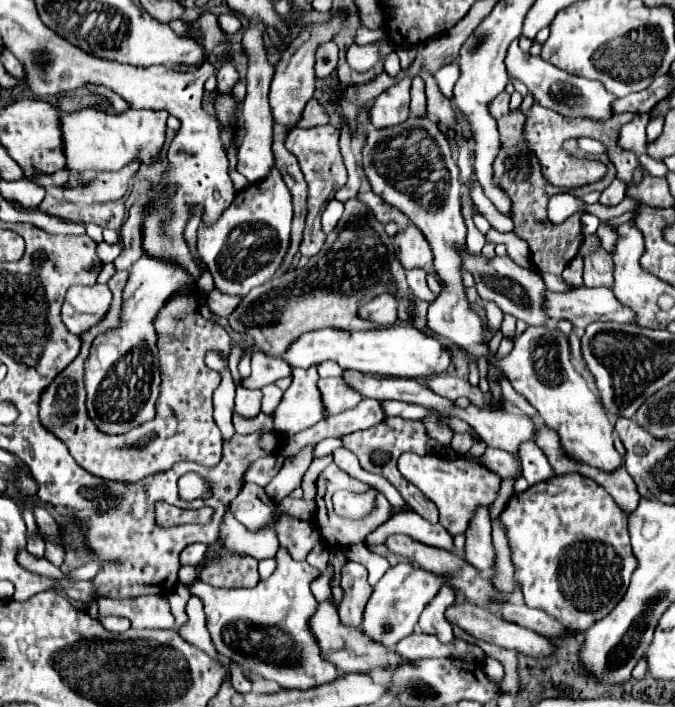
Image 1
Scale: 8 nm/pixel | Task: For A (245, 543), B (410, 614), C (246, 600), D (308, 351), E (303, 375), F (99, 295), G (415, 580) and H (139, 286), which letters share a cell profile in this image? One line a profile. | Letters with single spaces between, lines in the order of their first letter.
A
B G
C
D
E
F
H

